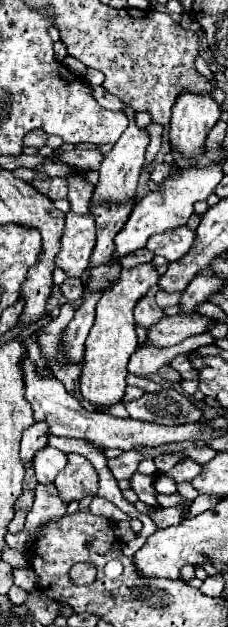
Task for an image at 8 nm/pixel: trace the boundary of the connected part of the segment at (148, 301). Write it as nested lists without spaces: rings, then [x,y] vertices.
[[[152,286],[152,288],[146,292],[146,296],[142,296],[142,298],[138,300],[138,304],[136,304],[136,308],[134,308],[134,318],[136,318],[136,322],[138,322],[140,326],[144,326],[144,328],[148,328],[150,324],[156,324],[156,322],[164,316],[162,308],[158,308],[158,304],[154,302],[156,288],[158,288],[158,286]]]

